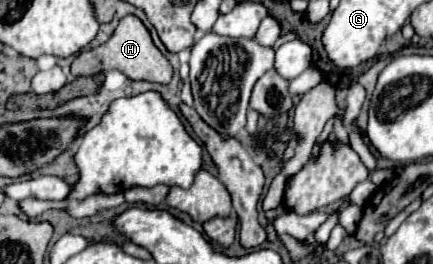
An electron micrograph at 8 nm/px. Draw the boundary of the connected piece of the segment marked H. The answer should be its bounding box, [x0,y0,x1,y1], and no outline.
[71,16,173,84]

